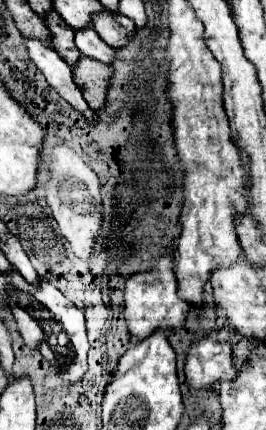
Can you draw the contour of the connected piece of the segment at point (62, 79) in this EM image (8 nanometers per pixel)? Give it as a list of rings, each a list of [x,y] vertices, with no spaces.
[[[25,40],[27,50],[29,50],[29,58],[37,64],[37,68],[45,74],[47,82],[57,90],[57,94],[67,100],[79,114],[83,114],[87,120],[95,120],[95,112],[87,106],[81,88],[77,88],[75,80],[73,80],[73,70],[71,66],[61,60],[61,56],[57,56],[57,52],[53,48],[49,48],[47,44],[43,44],[41,40]]]

